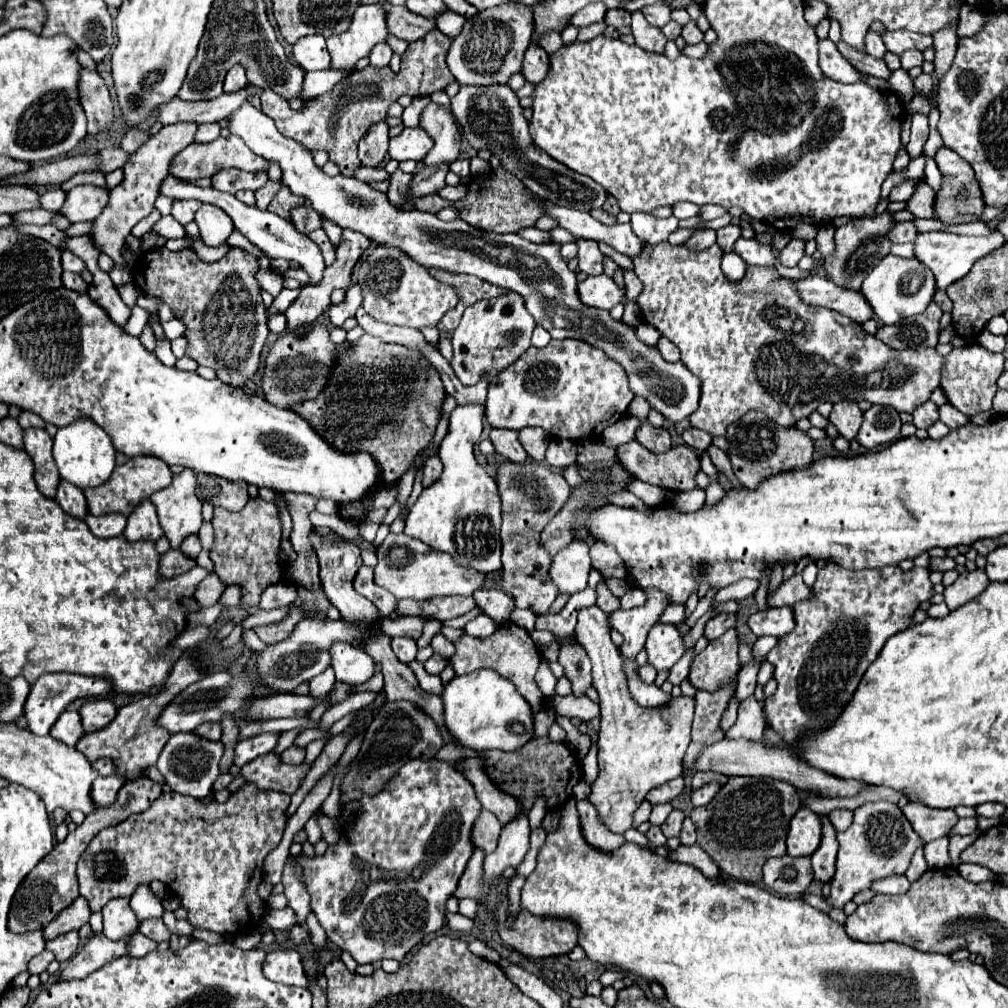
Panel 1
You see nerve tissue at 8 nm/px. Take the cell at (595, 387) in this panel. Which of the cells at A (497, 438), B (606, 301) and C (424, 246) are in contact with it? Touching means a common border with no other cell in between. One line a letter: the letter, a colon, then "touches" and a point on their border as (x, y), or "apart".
A: touches (504, 428)
B: apart
C: touches (604, 353)

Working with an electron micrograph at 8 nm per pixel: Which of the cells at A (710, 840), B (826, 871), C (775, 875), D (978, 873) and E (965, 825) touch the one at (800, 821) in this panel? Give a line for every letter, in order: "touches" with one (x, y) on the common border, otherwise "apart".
A: touches (788, 829)
B: touches (821, 835)
C: touches (798, 856)
D: apart
E: apart

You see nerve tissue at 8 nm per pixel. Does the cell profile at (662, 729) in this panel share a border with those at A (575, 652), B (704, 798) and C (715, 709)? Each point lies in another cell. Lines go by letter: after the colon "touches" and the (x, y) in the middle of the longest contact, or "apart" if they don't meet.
A: touches (589, 660)
B: apart
C: touches (690, 732)

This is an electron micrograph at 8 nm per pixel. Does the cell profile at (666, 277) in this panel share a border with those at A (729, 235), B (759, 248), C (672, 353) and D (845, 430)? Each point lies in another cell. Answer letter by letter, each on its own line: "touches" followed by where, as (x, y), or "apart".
A: touches (719, 247)
B: touches (760, 266)
C: touches (674, 345)
D: touches (846, 399)

